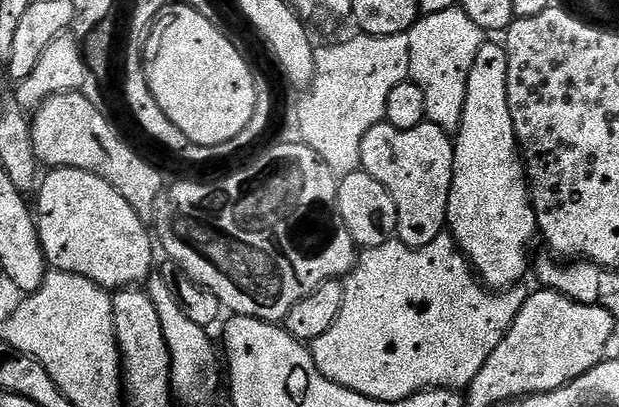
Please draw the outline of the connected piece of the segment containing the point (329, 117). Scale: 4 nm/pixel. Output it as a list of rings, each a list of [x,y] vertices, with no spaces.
[[[357,33],[353,39],[337,45],[314,48],[315,73],[297,105],[299,139],[319,156],[339,181],[360,170],[362,141],[367,130],[384,122],[387,98],[395,87],[409,79],[410,37],[407,33],[387,37]]]

